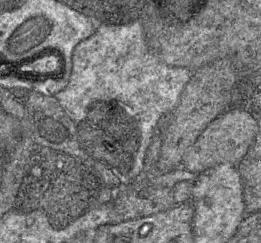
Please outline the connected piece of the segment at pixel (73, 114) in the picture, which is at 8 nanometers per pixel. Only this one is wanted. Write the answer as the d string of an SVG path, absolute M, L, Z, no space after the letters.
M138 20L125 25L99 25L92 36L75 47L72 62L67 86L54 97L76 124L86 121L91 103L117 101L136 122L140 133L139 150L126 182L139 178L146 172L146 155L154 128L163 114L174 112L192 71L169 66L158 55L151 54L146 46L142 24Z

